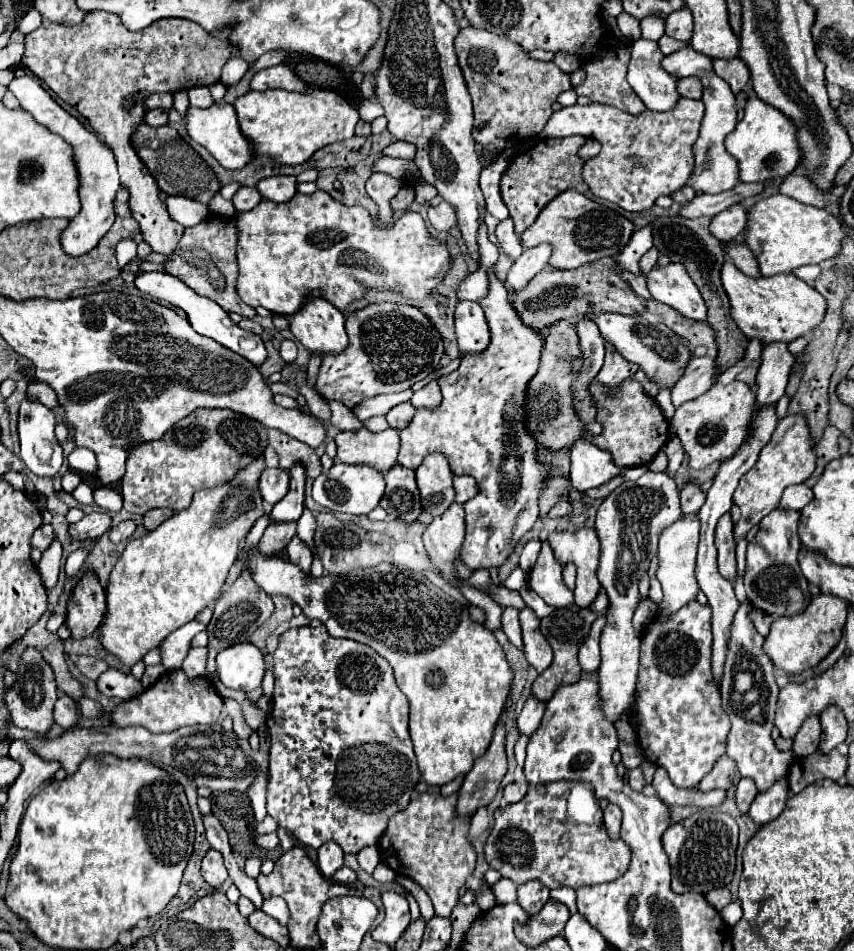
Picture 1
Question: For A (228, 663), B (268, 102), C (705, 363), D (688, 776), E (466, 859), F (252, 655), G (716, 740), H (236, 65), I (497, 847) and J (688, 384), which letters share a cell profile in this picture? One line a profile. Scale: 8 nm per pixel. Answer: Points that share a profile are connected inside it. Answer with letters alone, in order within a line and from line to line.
A F
B
C J
D G
E
H
I

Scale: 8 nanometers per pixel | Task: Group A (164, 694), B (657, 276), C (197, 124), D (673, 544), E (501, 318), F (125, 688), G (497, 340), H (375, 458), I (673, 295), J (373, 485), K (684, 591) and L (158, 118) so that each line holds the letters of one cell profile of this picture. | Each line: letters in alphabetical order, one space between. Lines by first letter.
A
B I
C
D K
E G
F
H
J
L

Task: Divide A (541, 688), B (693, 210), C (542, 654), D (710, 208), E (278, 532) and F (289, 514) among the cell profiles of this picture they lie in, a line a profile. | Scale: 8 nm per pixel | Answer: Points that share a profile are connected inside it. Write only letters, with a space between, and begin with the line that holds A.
A
B D
C
E
F

